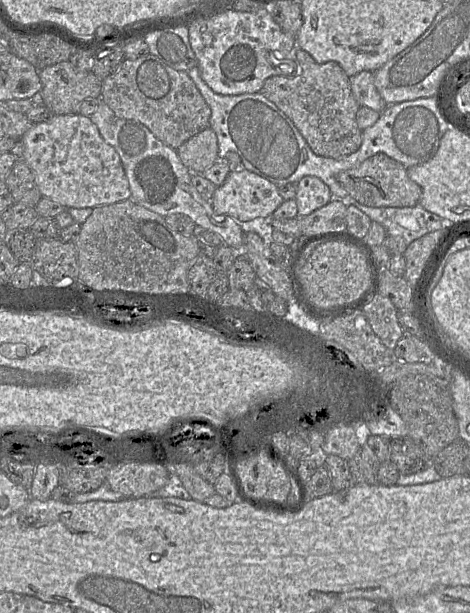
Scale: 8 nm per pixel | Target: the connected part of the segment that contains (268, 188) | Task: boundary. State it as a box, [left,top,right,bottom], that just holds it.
[211,169,283,223]

